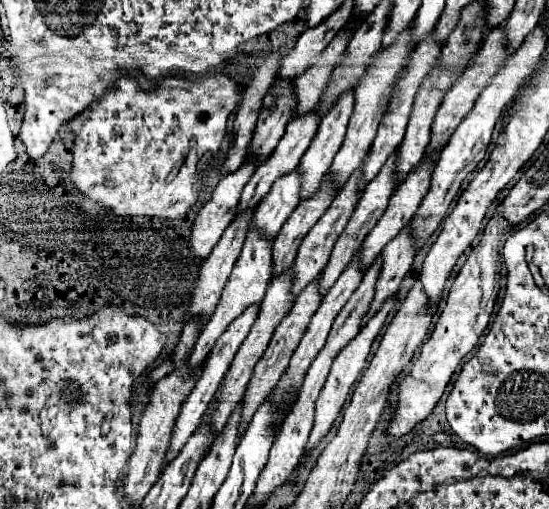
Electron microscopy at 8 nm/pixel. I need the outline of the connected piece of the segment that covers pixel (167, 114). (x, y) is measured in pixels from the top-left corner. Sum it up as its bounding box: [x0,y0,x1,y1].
[72,74,240,218]

